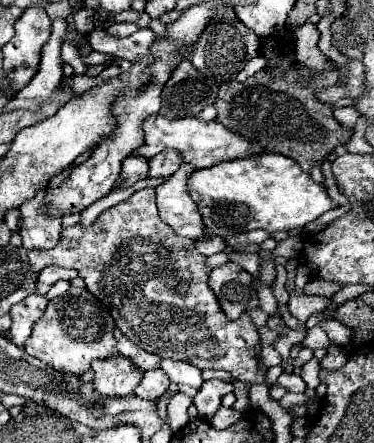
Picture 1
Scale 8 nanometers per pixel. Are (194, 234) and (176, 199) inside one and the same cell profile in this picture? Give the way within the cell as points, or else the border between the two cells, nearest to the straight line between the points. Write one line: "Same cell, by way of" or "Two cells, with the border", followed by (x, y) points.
Same cell, by way of (196, 227)

